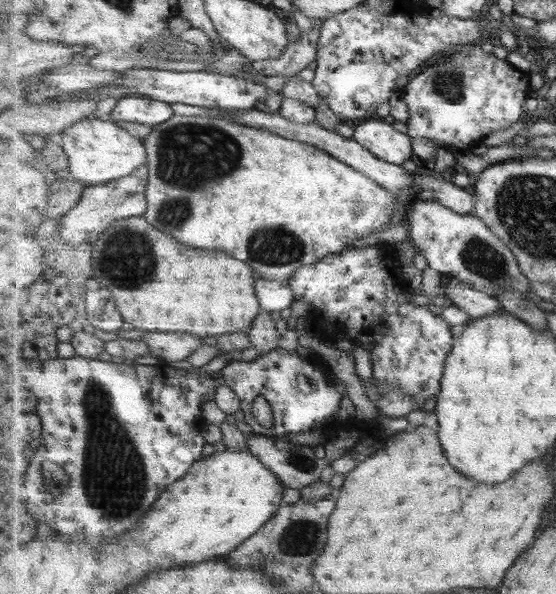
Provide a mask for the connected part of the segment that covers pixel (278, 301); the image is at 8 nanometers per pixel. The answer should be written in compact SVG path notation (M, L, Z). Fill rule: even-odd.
M257 279L257 295L263 310L270 312L288 310L297 300L290 282L279 280Z

